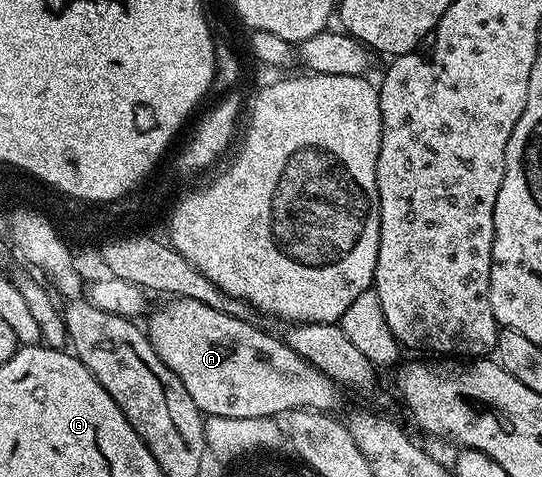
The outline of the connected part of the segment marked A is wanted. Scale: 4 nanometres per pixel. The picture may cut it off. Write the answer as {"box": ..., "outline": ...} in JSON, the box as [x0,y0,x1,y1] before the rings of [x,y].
{"box":[146,297,337,418],"outline":[[[173,297],[165,302],[168,302],[165,306],[158,307],[156,311],[153,309],[147,315],[146,333],[154,352],[158,352],[166,368],[170,368],[174,376],[186,384],[186,392],[190,392],[190,400],[194,400],[201,414],[214,417],[276,418],[290,410],[335,411],[337,384],[306,359],[300,358],[299,353],[288,347],[280,336],[267,334],[252,322],[236,319],[198,300]]]}

